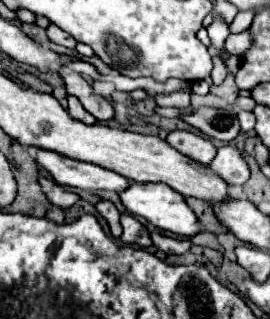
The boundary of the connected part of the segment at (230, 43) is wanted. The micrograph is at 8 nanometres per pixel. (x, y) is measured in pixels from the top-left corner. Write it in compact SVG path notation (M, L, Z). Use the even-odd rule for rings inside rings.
M242 32L242 34L232 34L232 36L228 36L228 40L226 40L226 44L224 44L224 48L230 52L230 54L242 54L242 52L246 52L248 48L250 48L250 32Z

